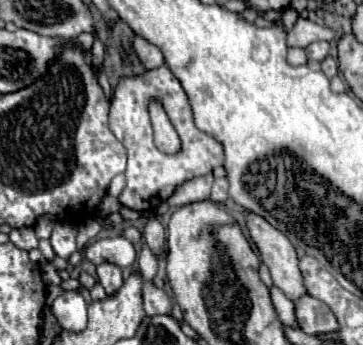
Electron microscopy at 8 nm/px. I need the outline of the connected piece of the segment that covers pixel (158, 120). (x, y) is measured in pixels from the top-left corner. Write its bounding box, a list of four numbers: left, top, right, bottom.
[150,102,180,154]

